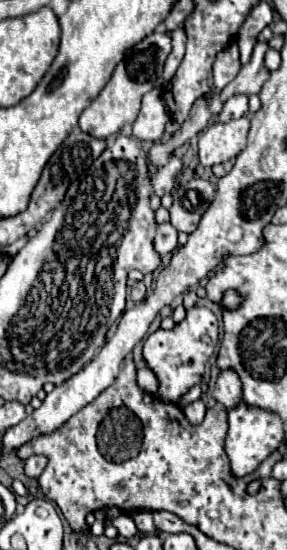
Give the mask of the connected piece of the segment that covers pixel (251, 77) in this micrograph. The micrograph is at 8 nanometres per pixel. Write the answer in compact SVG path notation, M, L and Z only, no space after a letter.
M258 43L254 49L254 55L250 59L248 65L244 65L240 69L240 73L222 89L220 93L220 101L224 103L226 99L230 99L232 95L252 95L252 93L260 93L262 85L268 81L268 71L264 69L264 49L268 49L266 43Z

